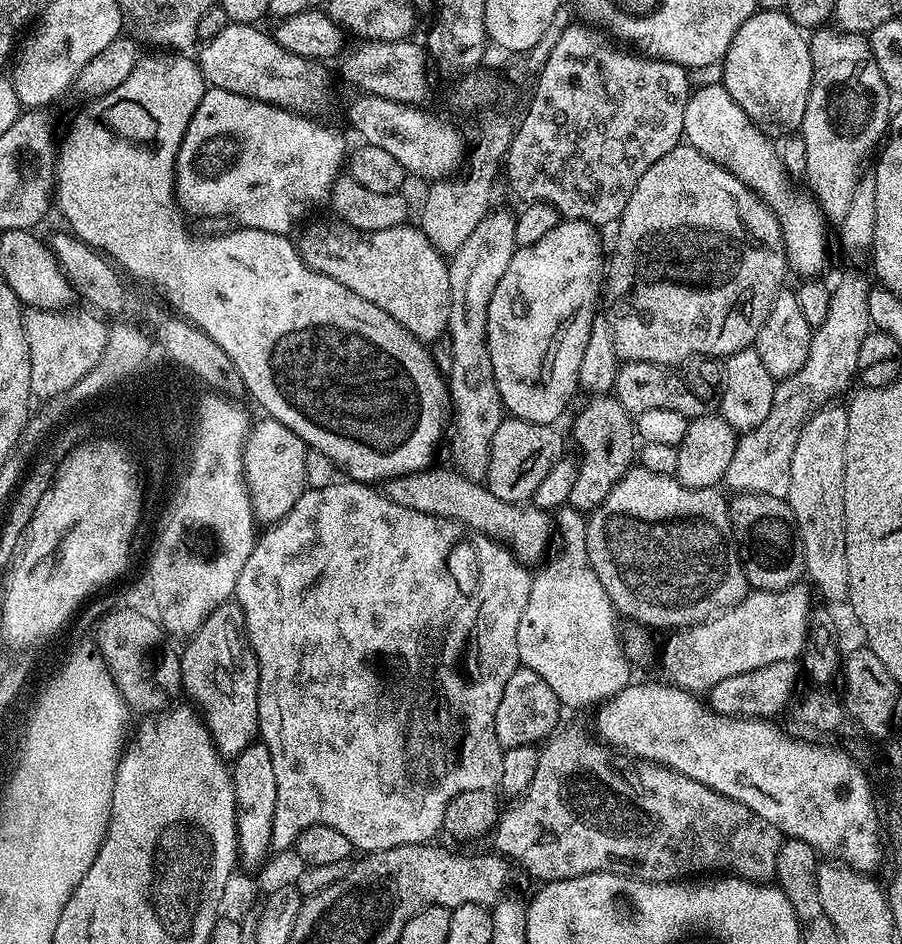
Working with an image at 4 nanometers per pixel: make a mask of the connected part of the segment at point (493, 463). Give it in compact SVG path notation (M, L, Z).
M505 418L500 423L498 434L494 434L494 442L490 446L486 477L486 486L492 491L494 498L518 504L531 501L535 497L542 478L550 474L554 462L558 462L566 452L564 440L556 430L550 424L535 424L515 418Z

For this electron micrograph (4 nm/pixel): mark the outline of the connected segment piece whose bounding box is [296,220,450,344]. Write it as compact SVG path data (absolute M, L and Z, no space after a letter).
M344 221L312 223L297 239L297 252L316 273L341 282L354 294L385 310L424 343L441 339L448 328L448 263L423 231L412 224L362 232Z

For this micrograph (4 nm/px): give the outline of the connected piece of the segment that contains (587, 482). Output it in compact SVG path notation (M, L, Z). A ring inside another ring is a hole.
M596 394L576 416L572 428L576 431L576 444L584 451L579 459L578 478L574 478L574 490L570 490L568 504L581 514L591 513L608 497L610 490L633 467L638 456L638 437L633 417L625 410L615 395Z

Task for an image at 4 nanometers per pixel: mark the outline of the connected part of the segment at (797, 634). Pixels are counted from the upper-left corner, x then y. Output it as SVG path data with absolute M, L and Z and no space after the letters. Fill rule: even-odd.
M797 582L783 588L781 592L749 591L742 602L733 608L727 608L705 620L702 624L693 624L691 628L681 628L669 638L664 648L664 668L668 671L667 679L677 688L684 688L693 694L707 694L722 678L734 678L734 674L746 674L770 662L796 660L803 653L809 630L809 613L814 608L812 596L808 593L809 585Z

